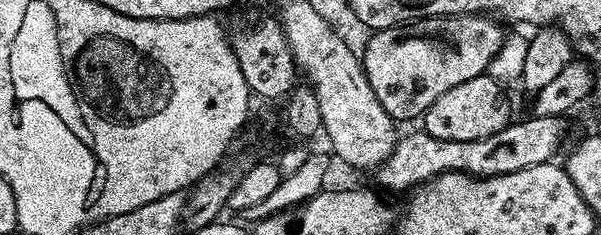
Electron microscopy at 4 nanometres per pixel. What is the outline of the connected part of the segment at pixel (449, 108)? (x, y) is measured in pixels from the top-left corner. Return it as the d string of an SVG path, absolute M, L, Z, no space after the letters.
M488 73L475 76L475 80L466 80L448 92L443 92L423 116L424 133L439 140L483 140L499 132L511 121L509 98L505 95L506 87Z

